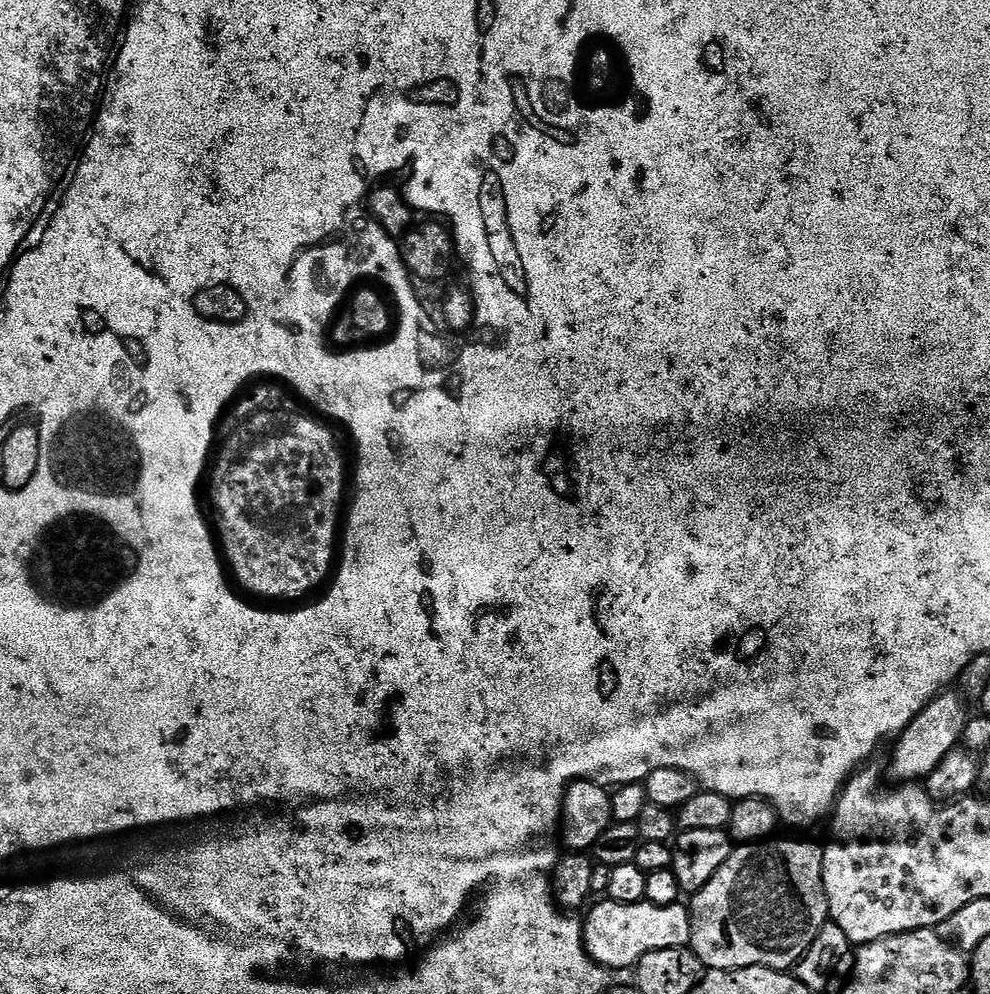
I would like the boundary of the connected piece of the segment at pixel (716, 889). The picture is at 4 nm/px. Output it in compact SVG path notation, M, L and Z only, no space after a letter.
M769 838L760 840L756 844L742 844L733 847L730 858L726 858L726 862L722 862L722 870L718 870L718 874L714 874L714 878L710 878L710 882L706 882L706 886L702 886L702 890L698 890L691 897L690 911L692 914L692 943L690 945L693 952L698 954L698 958L704 963L705 969L708 970L727 970L729 968L775 968L777 970L795 969L796 963L800 961L806 954L806 950L810 950L810 946L814 942L814 938L818 938L818 934L822 930L822 926L829 923L828 915L828 899L826 898L826 890L824 889L824 875L822 874L822 866L824 865L824 854L821 845L818 843L811 844L808 840L780 840L781 838Z

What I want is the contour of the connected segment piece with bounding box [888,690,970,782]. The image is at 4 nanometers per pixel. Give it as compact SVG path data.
M945 690L935 696L929 704L910 723L905 726L895 741L896 749L892 752L892 761L888 768L892 771L893 781L920 782L940 765L942 758L950 754L963 741L964 731L970 719L969 705L965 697L956 690Z

